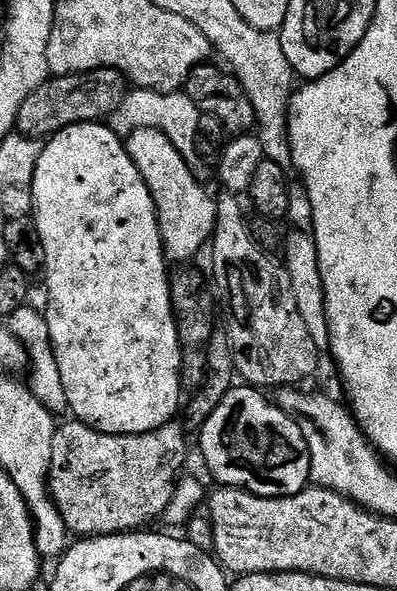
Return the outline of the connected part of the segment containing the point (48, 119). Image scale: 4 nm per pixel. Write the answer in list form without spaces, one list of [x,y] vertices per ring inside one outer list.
[[[98,68],[92,72],[81,72],[78,76],[57,76],[47,81],[47,92],[37,89],[35,100],[27,104],[27,108],[21,106],[18,131],[24,136],[31,132],[31,124],[35,124],[35,116],[39,116],[39,124],[43,124],[43,133],[50,138],[61,131],[59,127],[59,104],[55,104],[55,92],[51,88],[75,88],[75,116],[83,116],[83,124],[94,124],[106,121],[121,106],[121,102],[129,91],[129,81],[117,70],[112,68]]]

